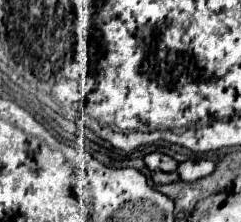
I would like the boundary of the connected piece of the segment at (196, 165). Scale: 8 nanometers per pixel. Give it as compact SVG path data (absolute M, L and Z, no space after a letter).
M189 159L189 161L183 161L177 165L179 181L185 181L185 183L207 177L213 173L213 169L215 169L215 163L207 161L207 159Z

